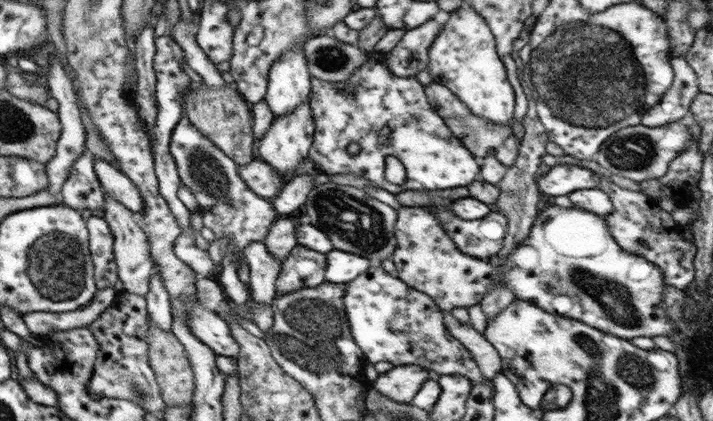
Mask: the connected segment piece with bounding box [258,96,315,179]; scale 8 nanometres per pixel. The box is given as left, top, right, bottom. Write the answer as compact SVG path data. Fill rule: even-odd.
M308 99L304 100L301 105L298 105L296 109L291 113L274 117L271 120L268 130L262 135L260 146L258 146L258 152L264 162L267 162L282 178L287 179L292 177L295 172L295 168L309 156L309 150L313 143L313 134L315 131L315 122L312 116L311 106Z

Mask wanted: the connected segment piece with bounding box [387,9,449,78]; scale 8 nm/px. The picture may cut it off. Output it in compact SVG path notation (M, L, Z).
M440 9L432 20L405 31L400 42L387 54L388 70L400 78L406 78L426 69L430 58L428 47L431 47L448 18L449 13Z

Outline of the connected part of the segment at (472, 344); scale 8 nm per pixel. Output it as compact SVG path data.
M450 312L444 314L444 328L452 338L459 340L473 354L479 369L487 379L493 379L501 370L501 356L496 347L483 334L470 328L470 324L460 324Z

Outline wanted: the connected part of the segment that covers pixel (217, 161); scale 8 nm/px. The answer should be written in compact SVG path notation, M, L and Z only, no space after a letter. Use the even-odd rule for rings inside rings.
M187 112L182 113L178 124L171 134L169 149L172 158L176 161L181 184L190 189L199 204L204 226L214 232L220 254L222 255L222 270L218 284L225 295L237 305L249 305L251 302L249 288L239 280L238 261L244 259L244 249L251 242L264 242L270 227L281 218L273 203L267 202L257 195L242 180L239 165L217 144L204 136L188 118ZM236 249L236 252L232 252Z

